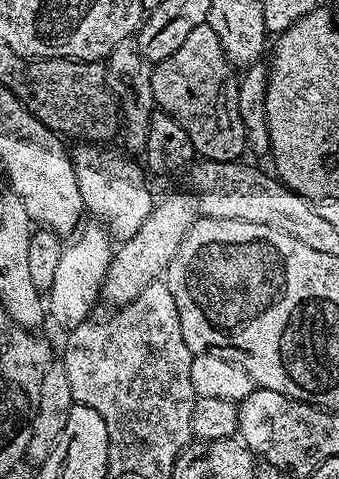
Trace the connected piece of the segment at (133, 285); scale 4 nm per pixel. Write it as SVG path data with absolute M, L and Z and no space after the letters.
M192 193L173 194L154 205L151 216L143 222L143 228L135 232L135 236L124 239L114 249L113 259L107 268L105 282L101 286L101 298L109 305L109 308L120 308L131 304L143 288L147 288L152 282L158 281L168 270L171 260L175 260L175 252L179 252L179 244L183 244L183 238L193 223L199 217L197 200Z

